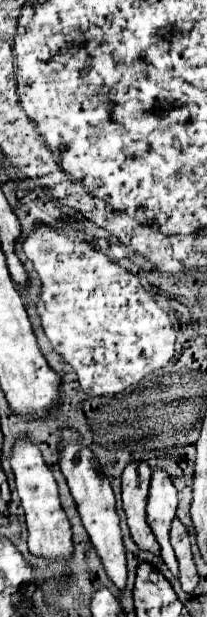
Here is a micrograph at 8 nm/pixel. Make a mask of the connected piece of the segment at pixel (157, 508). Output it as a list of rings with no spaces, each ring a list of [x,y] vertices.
[[[154,470],[152,482],[150,482],[150,498],[146,506],[148,524],[158,544],[162,546],[160,556],[164,564],[178,578],[178,562],[170,544],[170,524],[176,518],[176,508],[178,508],[178,496],[176,496],[176,488],[172,486],[170,476],[164,470]]]

